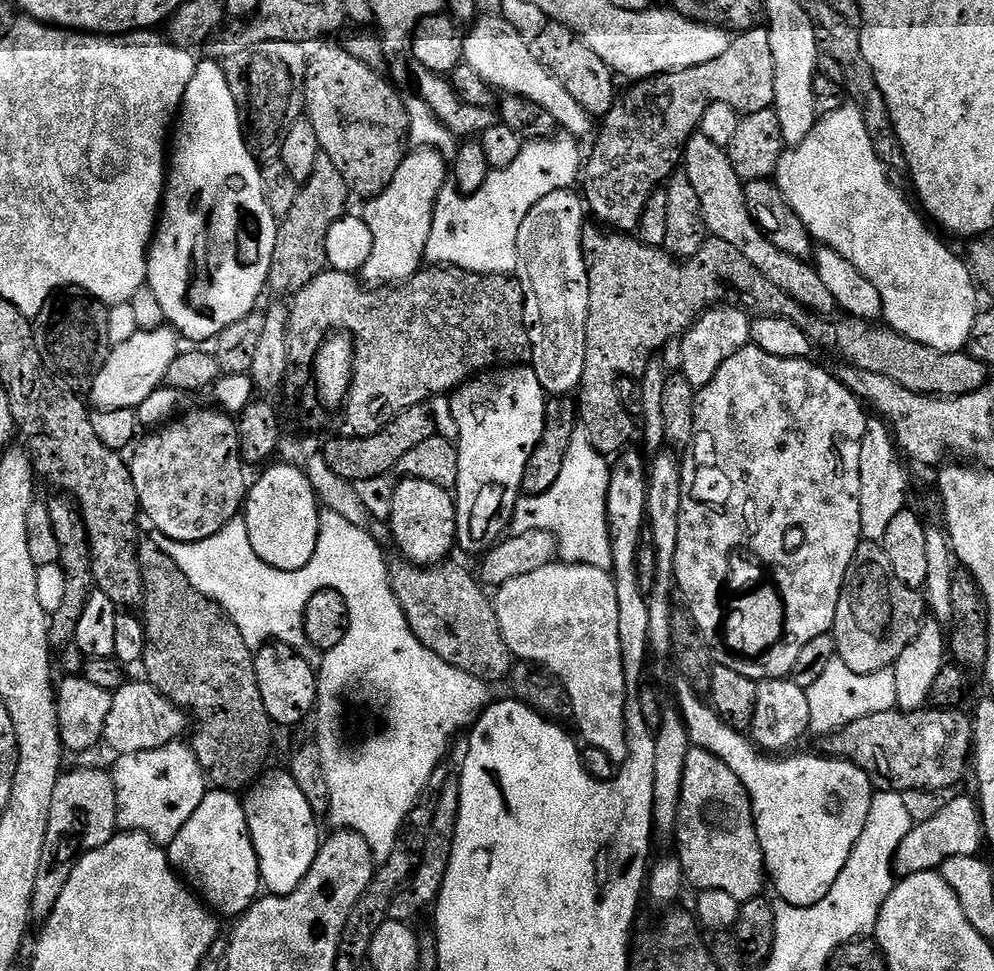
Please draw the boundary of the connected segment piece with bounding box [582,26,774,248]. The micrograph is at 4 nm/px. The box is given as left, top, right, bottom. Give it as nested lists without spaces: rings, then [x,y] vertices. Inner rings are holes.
[[[753,26],[747,32],[735,35],[726,54],[722,54],[722,58],[714,58],[714,62],[690,66],[686,70],[664,72],[649,80],[639,81],[632,88],[628,95],[621,95],[615,106],[602,118],[604,129],[600,132],[599,143],[591,152],[589,160],[587,157],[586,167],[582,172],[582,196],[586,201],[587,211],[591,215],[593,212],[605,229],[632,234],[640,224],[639,239],[650,248],[658,248],[666,242],[666,191],[656,192],[656,186],[661,187],[667,183],[675,175],[678,165],[683,163],[685,148],[689,138],[697,133],[702,114],[714,102],[726,102],[726,106],[733,107],[743,116],[758,114],[758,110],[773,107],[774,50],[770,50],[768,29]]]

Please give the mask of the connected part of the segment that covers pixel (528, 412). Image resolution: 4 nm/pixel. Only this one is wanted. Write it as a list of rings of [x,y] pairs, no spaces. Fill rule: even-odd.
[[[501,366],[481,372],[451,393],[452,417],[456,419],[455,446],[458,454],[456,502],[456,543],[459,551],[479,557],[505,539],[516,503],[522,500],[522,478],[530,454],[542,438],[546,393],[538,374],[530,366]]]

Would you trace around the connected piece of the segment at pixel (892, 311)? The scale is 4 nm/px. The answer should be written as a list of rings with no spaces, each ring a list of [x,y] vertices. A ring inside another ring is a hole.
[[[844,102],[841,108],[836,108],[833,112],[826,113],[825,116],[823,113],[823,115],[817,119],[814,130],[810,130],[806,142],[789,147],[784,151],[776,167],[774,182],[782,190],[786,202],[790,202],[794,214],[798,214],[798,218],[802,218],[802,222],[808,227],[808,232],[811,234],[813,241],[819,242],[823,247],[834,249],[838,254],[842,254],[842,258],[846,258],[846,262],[853,264],[854,267],[870,281],[874,286],[874,290],[878,290],[878,294],[882,298],[882,306],[884,307],[882,320],[887,327],[894,329],[898,334],[902,334],[914,342],[922,342],[922,346],[930,346],[939,352],[959,352],[967,349],[968,339],[974,330],[974,322],[978,315],[978,307],[976,308],[976,292],[978,293],[978,285],[976,281],[972,279],[972,273],[967,263],[965,263],[961,257],[959,260],[959,258],[931,232],[933,229],[926,223],[925,217],[921,215],[915,207],[912,209],[911,206],[904,201],[903,194],[888,181],[888,172],[884,169],[884,164],[880,161],[879,154],[876,153],[876,144],[872,140],[875,139],[873,133],[868,131],[866,122],[862,118],[862,110],[858,110],[858,106],[854,103]]]

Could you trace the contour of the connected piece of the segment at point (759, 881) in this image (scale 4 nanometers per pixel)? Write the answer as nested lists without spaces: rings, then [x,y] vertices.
[[[689,747],[686,754],[686,770],[682,774],[682,798],[676,819],[674,833],[676,844],[680,847],[678,859],[684,871],[685,881],[692,884],[700,892],[720,890],[722,894],[730,894],[730,898],[738,901],[754,900],[766,888],[766,873],[764,870],[764,855],[758,842],[758,834],[754,826],[752,803],[748,797],[746,786],[716,755],[707,748]]]

